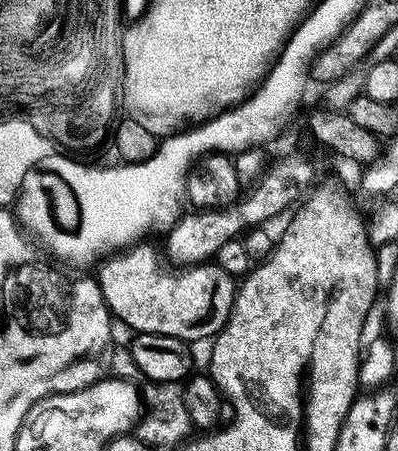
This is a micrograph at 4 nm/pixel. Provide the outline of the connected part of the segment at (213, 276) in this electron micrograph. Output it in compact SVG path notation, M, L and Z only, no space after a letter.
M141 242L99 265L98 283L109 313L133 333L168 335L194 342L215 337L228 323L238 291L237 281L215 262L185 267L177 276L167 276L148 242Z

